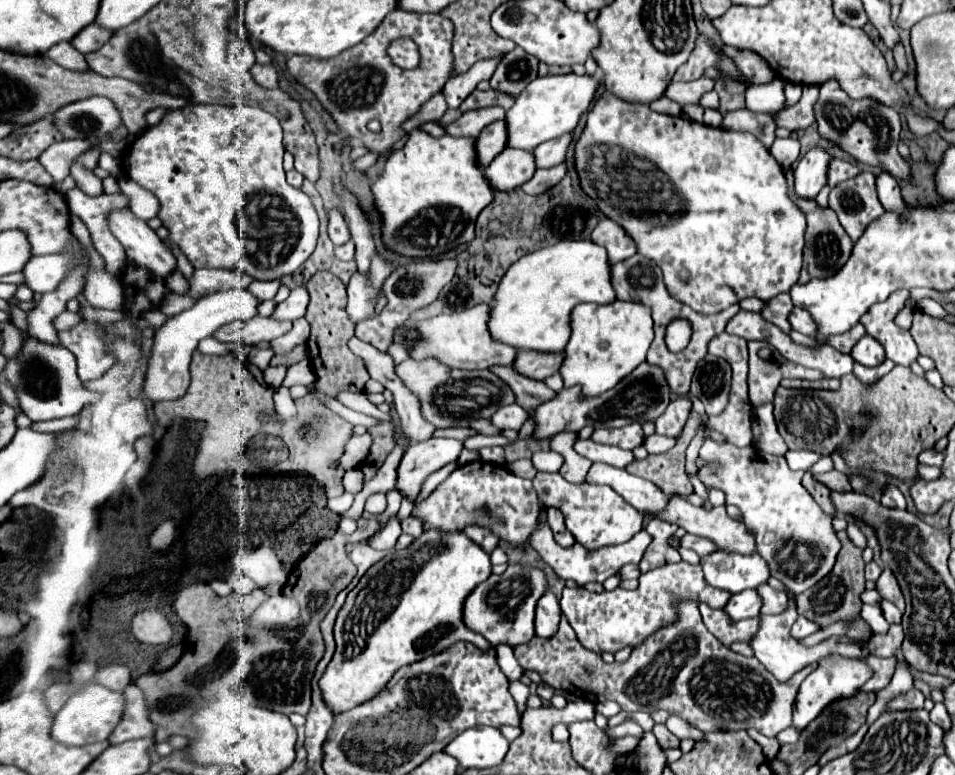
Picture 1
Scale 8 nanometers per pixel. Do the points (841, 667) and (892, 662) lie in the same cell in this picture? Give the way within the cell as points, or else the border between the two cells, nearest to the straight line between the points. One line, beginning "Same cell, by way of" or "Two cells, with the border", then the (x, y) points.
Two cells, with the border (860, 690), (861, 687), (873, 676), (872, 669), (869, 667), (869, 665), (865, 663), (865, 661), (863, 661), (863, 659)

